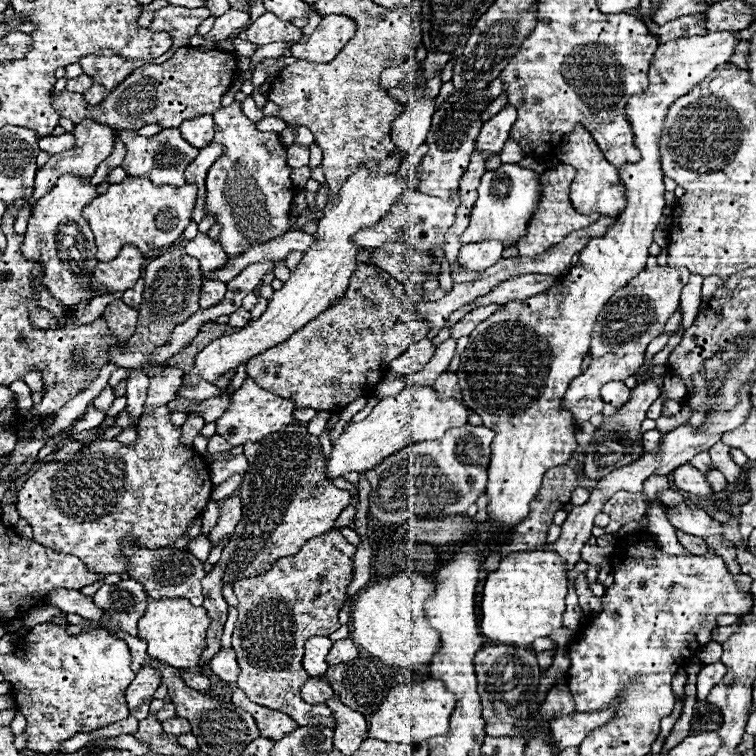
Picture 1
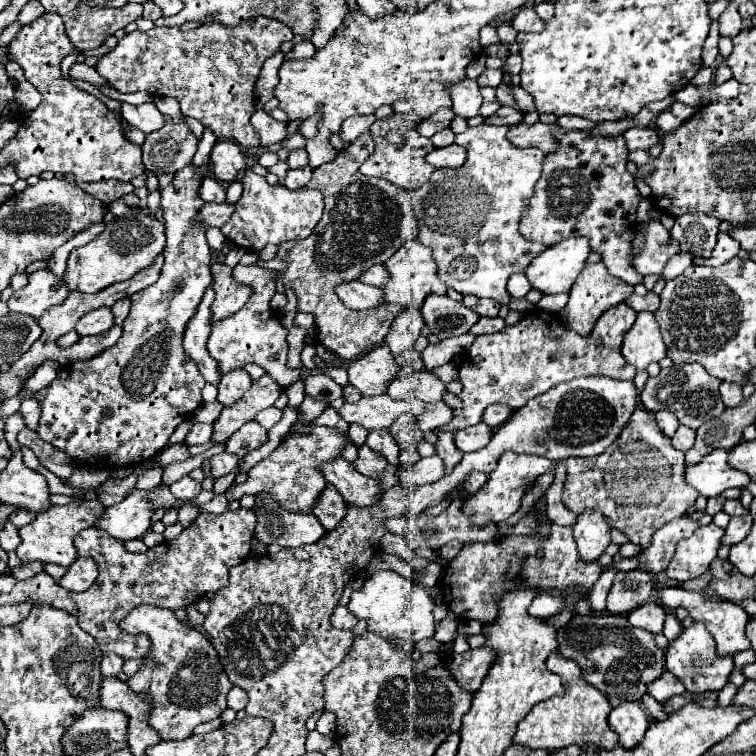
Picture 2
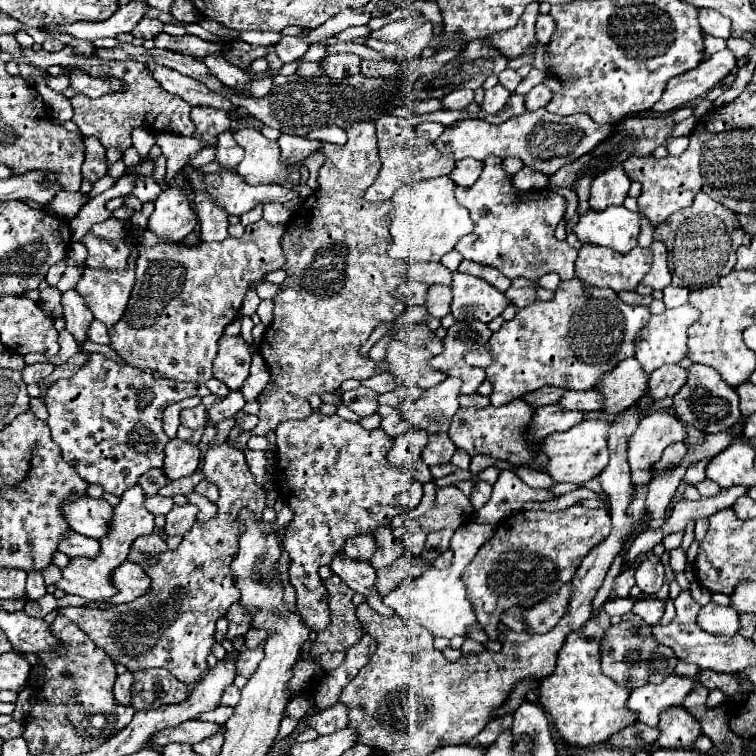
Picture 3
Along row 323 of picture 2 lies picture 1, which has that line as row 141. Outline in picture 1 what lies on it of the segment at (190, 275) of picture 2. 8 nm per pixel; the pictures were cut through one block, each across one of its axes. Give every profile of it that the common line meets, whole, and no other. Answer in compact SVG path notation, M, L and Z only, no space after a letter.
M168 128L162 130L150 138L146 136L138 136L132 130L124 130L122 134L118 134L122 138L122 142L126 144L126 158L122 162L122 168L126 168L128 176L140 176L140 178L148 178L154 184L170 184L170 186L182 186L186 184L184 180L184 170L186 166L196 158L198 150L188 144L182 138L180 128Z

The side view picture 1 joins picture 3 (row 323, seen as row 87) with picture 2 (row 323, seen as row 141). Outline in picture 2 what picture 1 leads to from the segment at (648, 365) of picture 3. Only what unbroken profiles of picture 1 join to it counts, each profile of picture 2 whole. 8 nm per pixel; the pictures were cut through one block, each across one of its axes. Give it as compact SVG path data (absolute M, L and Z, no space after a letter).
M640 312L634 326L624 336L624 358L638 372L650 362L660 362L666 356L666 344L660 336L660 326L652 312Z

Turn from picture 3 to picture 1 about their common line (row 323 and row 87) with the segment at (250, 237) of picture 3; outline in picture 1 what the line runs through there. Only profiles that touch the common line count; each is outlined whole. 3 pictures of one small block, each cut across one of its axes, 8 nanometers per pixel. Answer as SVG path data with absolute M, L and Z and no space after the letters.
M194 46L180 48L168 62L164 64L146 64L142 68L136 68L102 104L90 106L84 102L82 94L74 92L60 92L52 96L52 105L59 113L66 113L66 116L78 124L84 118L94 118L102 124L112 126L114 130L138 130L148 124L160 124L162 128L168 126L180 126L184 120L196 118L200 114L214 114L220 108L222 96L228 92L228 88L234 82L234 76L238 76L236 66L236 54L222 52L222 50L198 50Z

